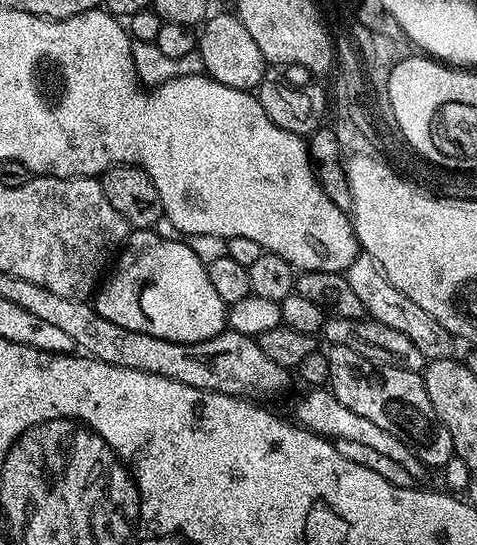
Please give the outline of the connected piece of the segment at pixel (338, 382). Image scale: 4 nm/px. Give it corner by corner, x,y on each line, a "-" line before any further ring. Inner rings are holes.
332,345
327,351
331,373
328,390
347,409
367,417
383,428
383,433
399,437
411,453
421,458
426,468
445,467
454,458
451,433
439,421
435,409
431,409
431,397
427,397
424,378
416,371
399,369
382,363
372,363
367,357
359,357
355,349
347,345

